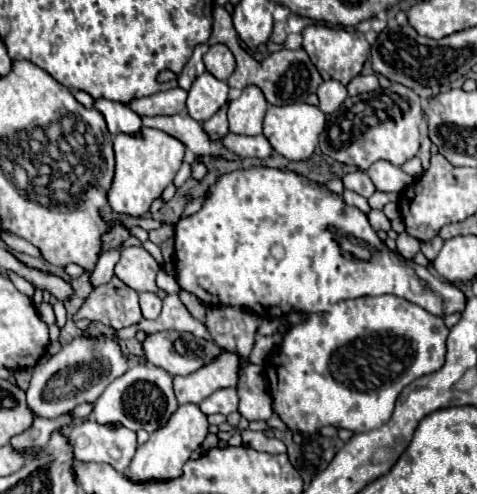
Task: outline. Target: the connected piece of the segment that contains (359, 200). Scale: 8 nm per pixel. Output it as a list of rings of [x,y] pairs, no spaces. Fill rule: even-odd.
[[[344,189],[344,191],[342,191],[342,199],[344,199],[344,203],[346,203],[348,207],[358,207],[358,209],[364,211],[364,213],[370,211],[366,199],[364,199],[362,195],[356,195],[354,191],[346,191],[346,189]]]

